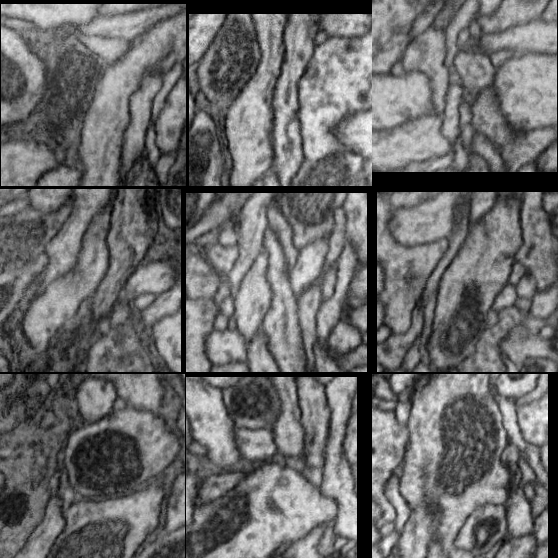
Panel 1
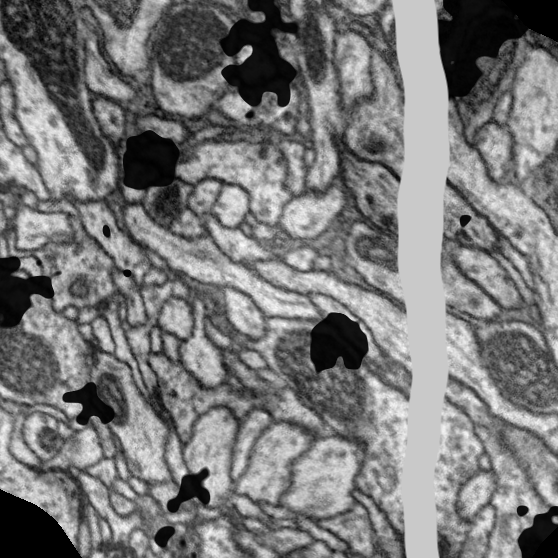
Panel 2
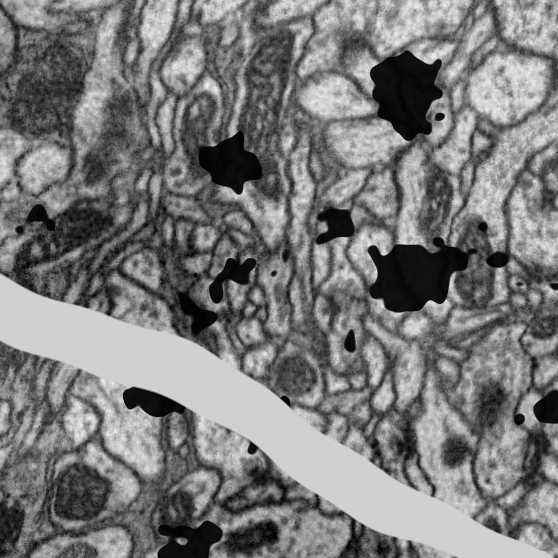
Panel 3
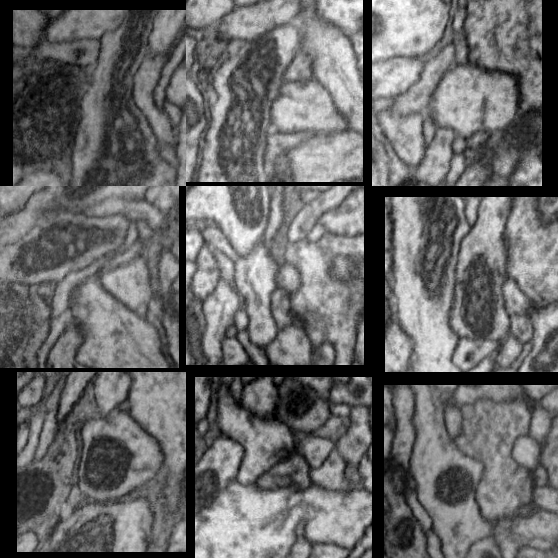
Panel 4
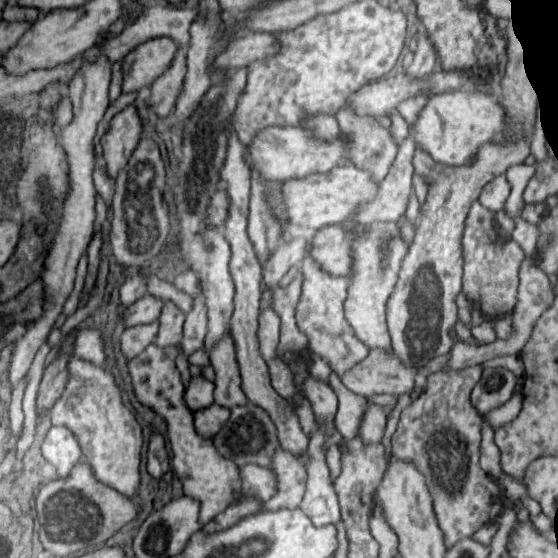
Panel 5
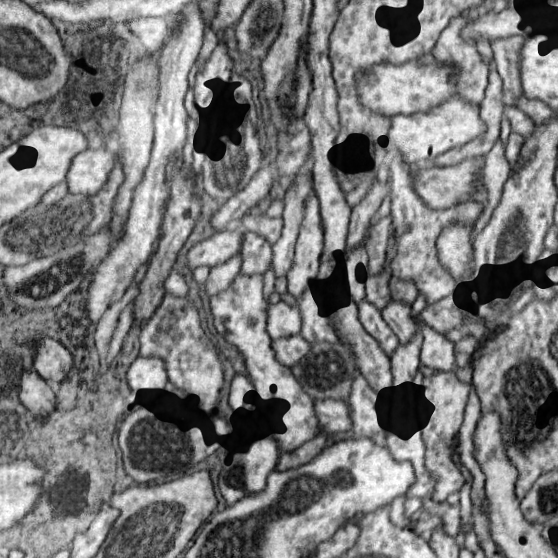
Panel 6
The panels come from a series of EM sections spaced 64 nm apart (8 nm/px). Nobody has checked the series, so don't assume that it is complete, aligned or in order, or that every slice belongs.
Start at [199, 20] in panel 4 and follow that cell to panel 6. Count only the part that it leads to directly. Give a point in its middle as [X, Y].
[225, 7]

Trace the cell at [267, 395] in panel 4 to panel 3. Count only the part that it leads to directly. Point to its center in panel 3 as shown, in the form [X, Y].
[258, 363]

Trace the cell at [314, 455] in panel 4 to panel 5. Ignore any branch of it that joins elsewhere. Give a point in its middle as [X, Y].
[261, 482]

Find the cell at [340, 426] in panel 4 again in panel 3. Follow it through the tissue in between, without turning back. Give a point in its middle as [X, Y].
[344, 403]

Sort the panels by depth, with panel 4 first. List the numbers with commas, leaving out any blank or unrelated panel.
4, 3, 5, 6, 1, 2

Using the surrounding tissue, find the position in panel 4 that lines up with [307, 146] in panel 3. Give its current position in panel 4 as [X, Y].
[286, 165]

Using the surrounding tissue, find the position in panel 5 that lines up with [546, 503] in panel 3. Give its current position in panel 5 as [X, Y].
[514, 538]

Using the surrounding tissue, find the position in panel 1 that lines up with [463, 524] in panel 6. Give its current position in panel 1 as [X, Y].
[394, 557]

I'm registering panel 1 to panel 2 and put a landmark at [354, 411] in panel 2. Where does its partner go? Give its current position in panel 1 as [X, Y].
[341, 147]

